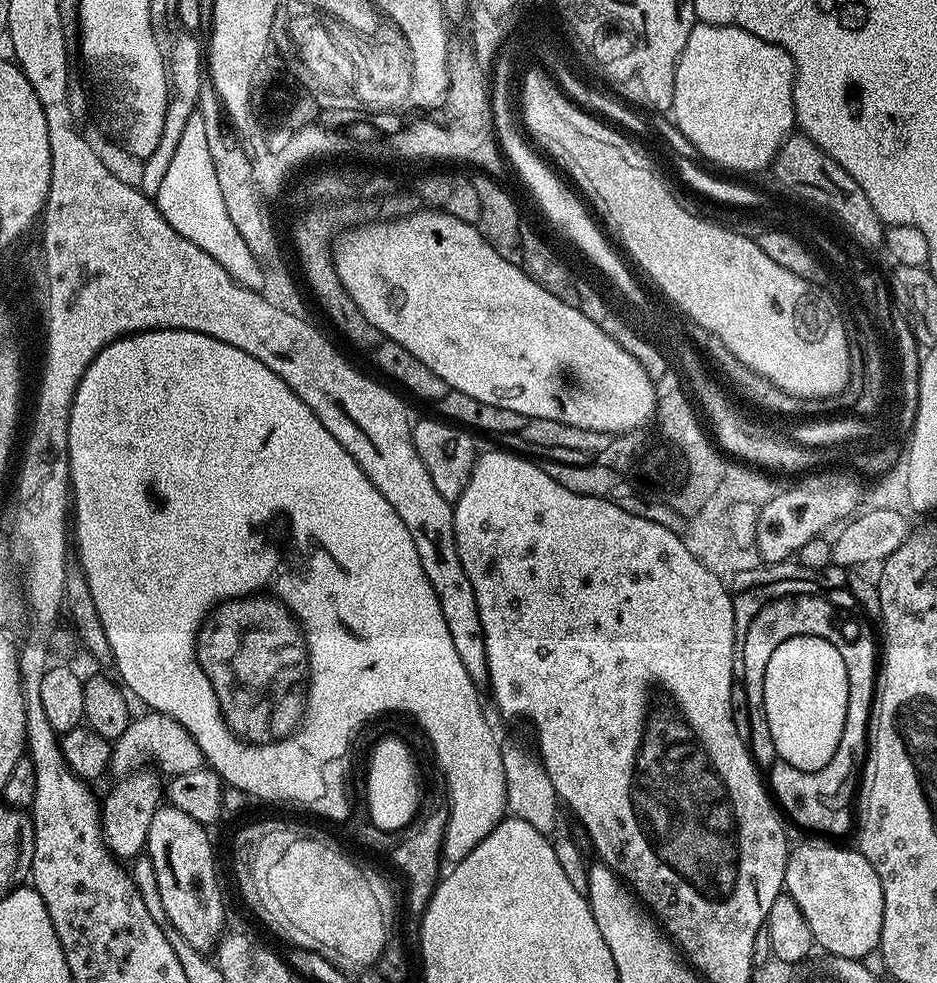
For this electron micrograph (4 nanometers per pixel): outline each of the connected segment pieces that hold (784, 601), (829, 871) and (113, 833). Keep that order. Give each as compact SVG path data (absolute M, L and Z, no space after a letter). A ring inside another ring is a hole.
M800 593L797 596L781 596L767 602L760 608L758 614L751 620L750 626L742 634L740 649L738 652L738 664L742 670L742 682L744 684L744 696L748 704L748 716L746 722L752 731L752 742L764 744L770 742L769 723L765 718L764 694L766 665L770 662L770 656L781 645L792 637L812 636L828 640L839 650L842 662L851 663L853 648L858 651L866 651L868 655L877 655L878 646L873 638L866 632L860 632L856 636L839 628L836 622L837 609L829 603L827 597L812 596L813 593Z
M800 844L788 854L788 865L784 875L786 895L798 902L798 910L810 926L810 934L817 945L827 951L827 955L859 960L880 947L882 930L882 882L874 874L874 866L855 847L835 848L832 844Z
M137 770L131 776L119 779L112 793L102 800L104 841L112 855L121 862L132 862L145 851L150 822L154 822L154 814L162 806L161 777L155 771L146 771Z

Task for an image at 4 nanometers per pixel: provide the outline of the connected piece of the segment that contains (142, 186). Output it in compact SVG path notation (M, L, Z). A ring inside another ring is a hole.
M180 34L172 44L172 64L170 63L170 95L168 97L168 109L166 120L160 126L162 138L158 141L154 154L143 161L138 187L145 196L155 198L158 194L158 186L162 186L162 178L166 178L166 170L170 166L170 158L174 158L174 149L178 146L178 138L182 138L182 130L186 130L186 122L197 111L198 97L200 94L200 77L196 71L202 68L202 40L196 34ZM176 71L176 72L175 72Z

